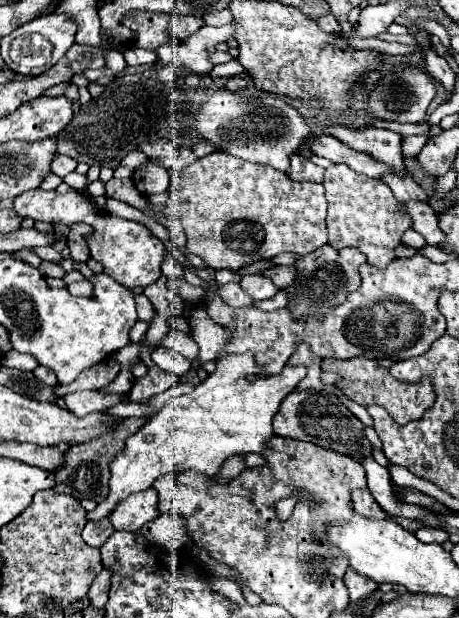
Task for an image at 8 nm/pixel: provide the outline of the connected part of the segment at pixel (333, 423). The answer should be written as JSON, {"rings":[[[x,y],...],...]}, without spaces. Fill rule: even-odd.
{"rings":[[[293,391],[289,393],[279,411],[273,417],[273,431],[281,437],[291,437],[299,441],[309,441],[319,447],[333,449],[341,455],[355,457],[355,461],[363,463],[367,457],[371,457],[371,443],[365,437],[365,425],[339,401],[335,393],[329,391]]]}

